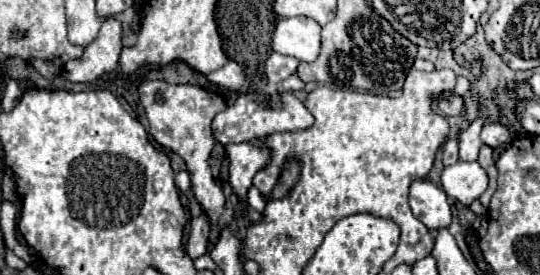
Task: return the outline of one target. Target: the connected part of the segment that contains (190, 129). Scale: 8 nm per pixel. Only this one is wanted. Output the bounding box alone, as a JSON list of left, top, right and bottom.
[139,79,227,243]

